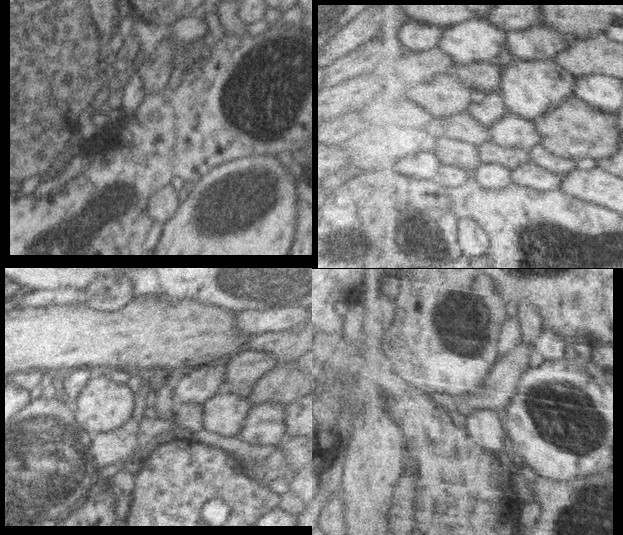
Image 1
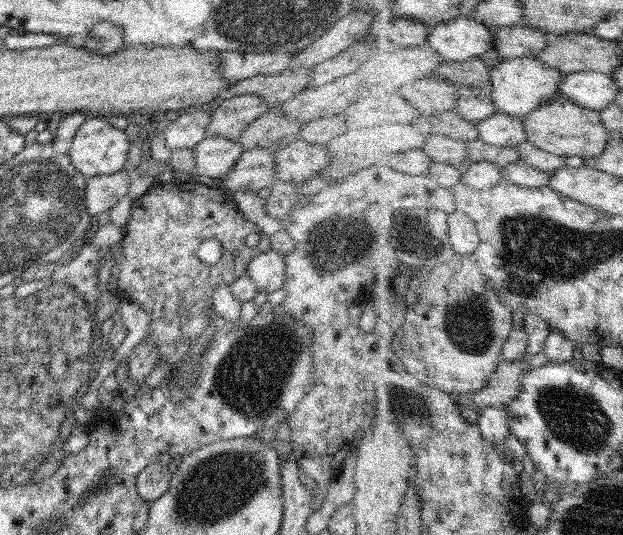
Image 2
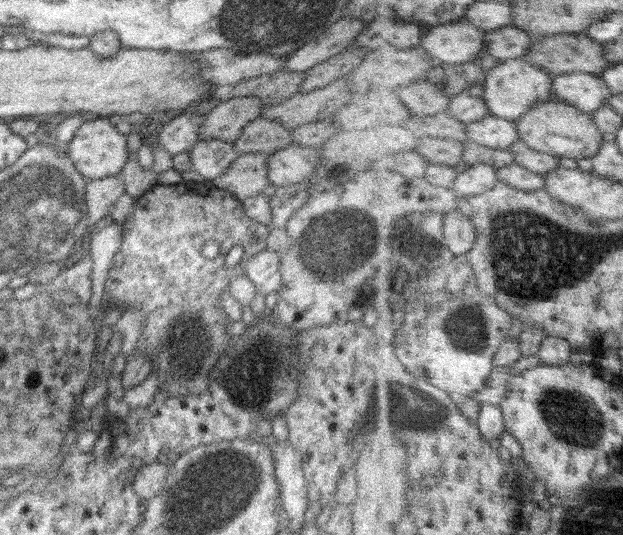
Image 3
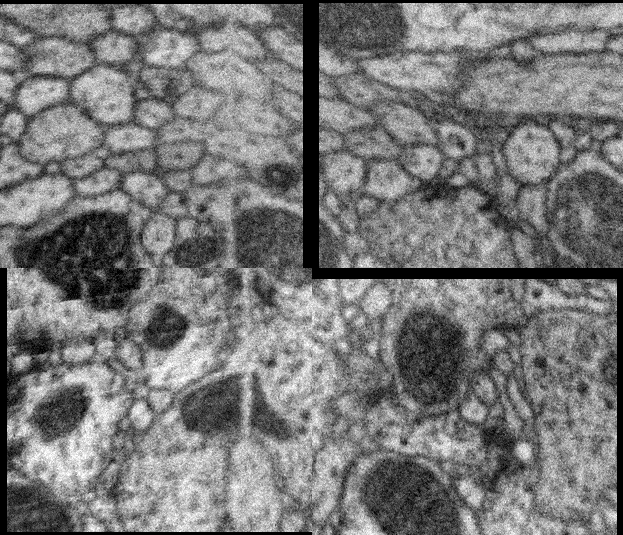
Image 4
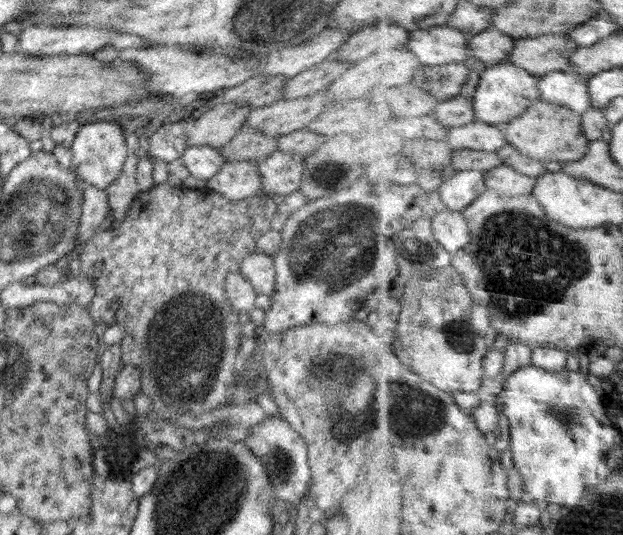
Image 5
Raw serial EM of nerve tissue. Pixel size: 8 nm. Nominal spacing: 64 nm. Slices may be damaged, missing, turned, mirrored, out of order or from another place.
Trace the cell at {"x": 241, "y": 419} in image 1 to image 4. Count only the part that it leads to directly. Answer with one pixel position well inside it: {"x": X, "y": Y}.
{"x": 422, "y": 162}

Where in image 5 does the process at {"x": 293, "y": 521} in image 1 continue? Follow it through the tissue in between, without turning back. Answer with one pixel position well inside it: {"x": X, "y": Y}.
{"x": 260, "y": 269}

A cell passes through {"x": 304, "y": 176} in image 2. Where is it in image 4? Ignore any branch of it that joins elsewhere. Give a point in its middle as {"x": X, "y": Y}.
{"x": 343, "y": 172}

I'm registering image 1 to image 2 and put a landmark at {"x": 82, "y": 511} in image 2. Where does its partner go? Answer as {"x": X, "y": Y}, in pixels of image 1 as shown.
{"x": 92, "y": 231}

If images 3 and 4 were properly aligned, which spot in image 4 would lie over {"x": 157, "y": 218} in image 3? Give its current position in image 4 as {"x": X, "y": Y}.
{"x": 472, "y": 220}

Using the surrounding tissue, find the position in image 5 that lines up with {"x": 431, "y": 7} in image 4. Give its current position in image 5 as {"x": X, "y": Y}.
{"x": 198, "y": 5}

